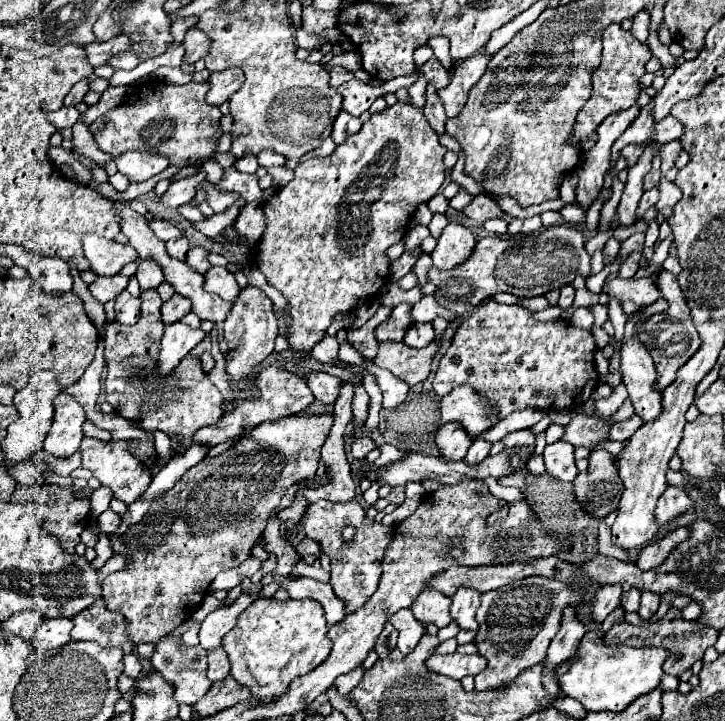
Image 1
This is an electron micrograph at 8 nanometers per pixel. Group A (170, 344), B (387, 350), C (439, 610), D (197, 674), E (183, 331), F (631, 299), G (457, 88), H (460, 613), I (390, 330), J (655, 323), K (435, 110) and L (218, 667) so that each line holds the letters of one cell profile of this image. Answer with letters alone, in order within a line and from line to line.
A E
B
C
D
F
G
H
I
J
K
L

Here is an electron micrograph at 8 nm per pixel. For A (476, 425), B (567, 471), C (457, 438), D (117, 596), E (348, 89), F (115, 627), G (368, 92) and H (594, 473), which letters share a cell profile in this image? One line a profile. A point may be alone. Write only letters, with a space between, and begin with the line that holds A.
A
B
C
D
E G
F
H

